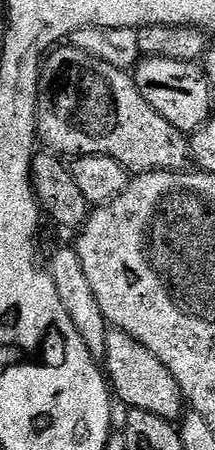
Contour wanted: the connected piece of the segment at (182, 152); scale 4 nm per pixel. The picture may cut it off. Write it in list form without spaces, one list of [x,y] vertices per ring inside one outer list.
[[[63,44],[63,49],[58,49],[46,62],[43,63],[42,69],[40,65],[40,80],[37,82],[38,90],[38,126],[36,128],[37,136],[40,138],[47,150],[53,151],[55,154],[63,155],[62,153],[70,153],[69,155],[81,155],[84,153],[95,153],[96,155],[108,155],[112,159],[116,159],[128,171],[145,172],[151,169],[176,169],[179,171],[185,170],[191,164],[190,142],[187,134],[178,130],[168,123],[168,119],[158,114],[145,101],[143,95],[137,89],[133,76],[127,70],[117,69],[112,67],[112,63],[104,63],[104,59],[96,59],[92,55],[88,55],[84,51],[74,48],[73,45]]]

